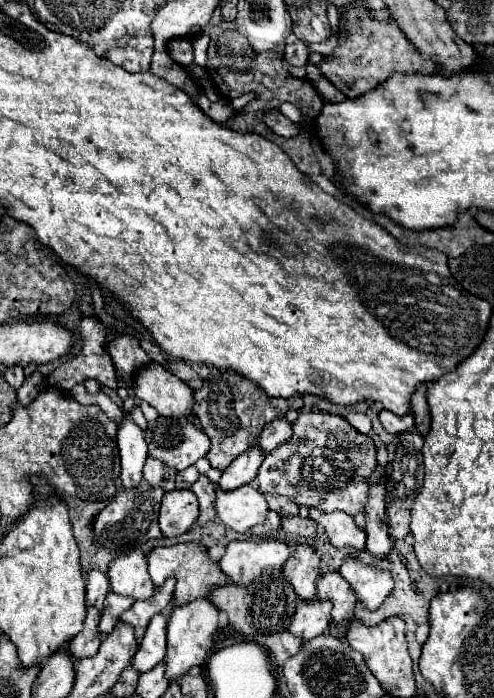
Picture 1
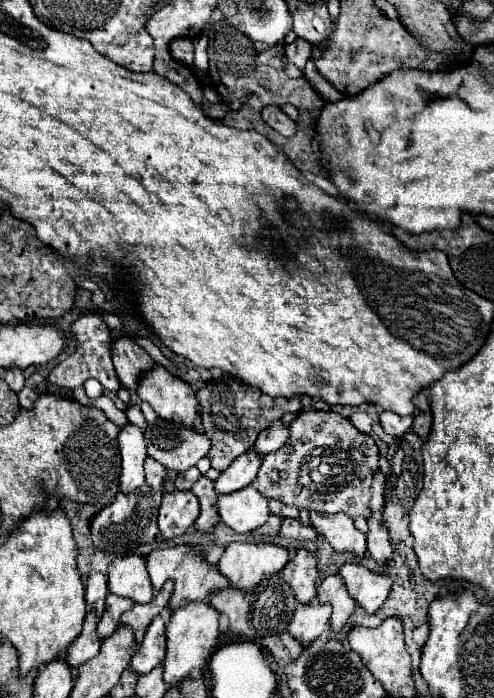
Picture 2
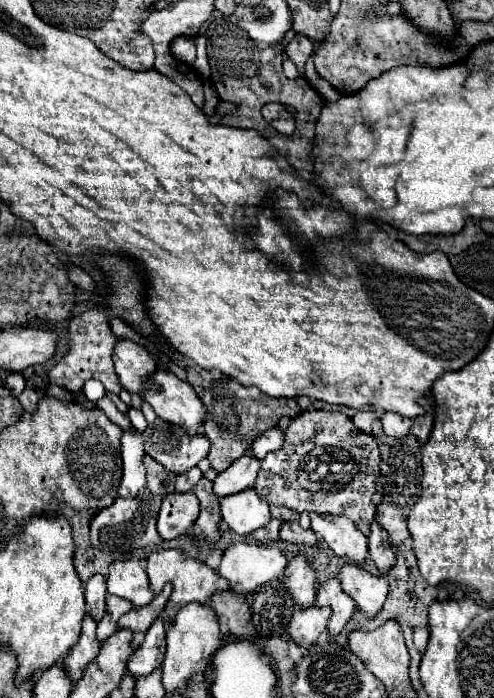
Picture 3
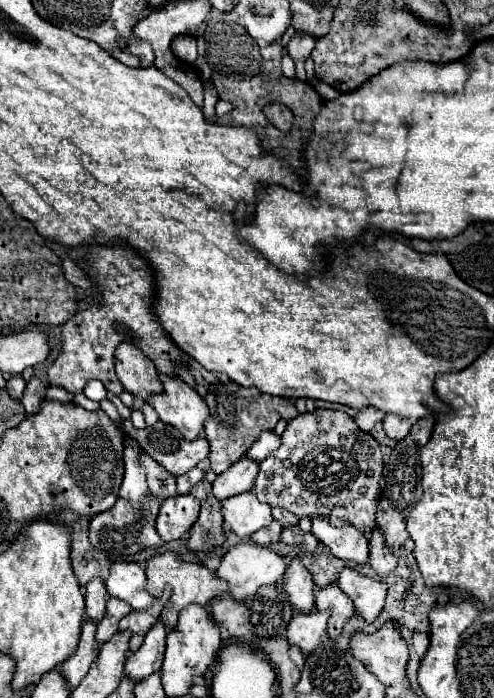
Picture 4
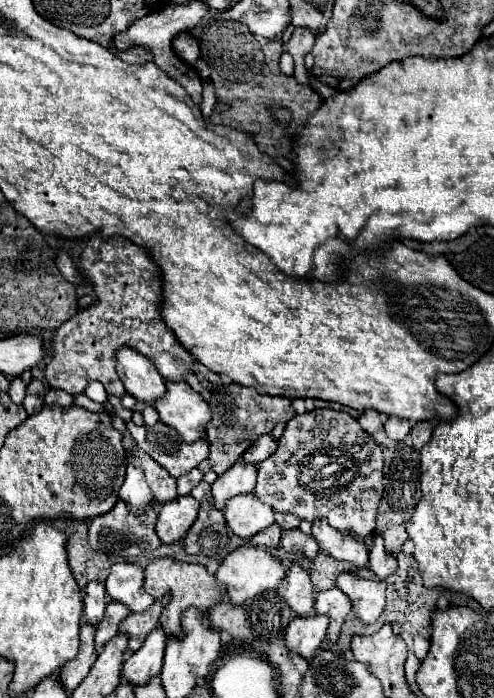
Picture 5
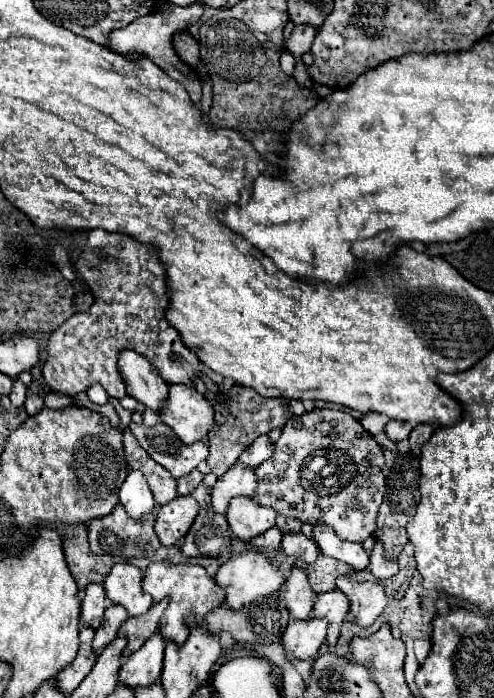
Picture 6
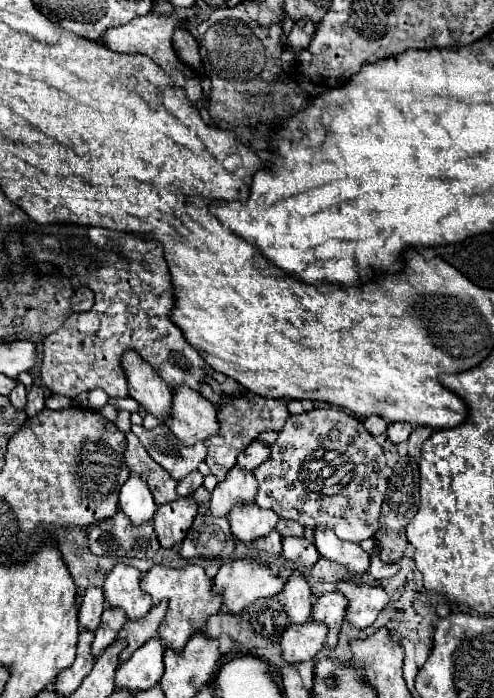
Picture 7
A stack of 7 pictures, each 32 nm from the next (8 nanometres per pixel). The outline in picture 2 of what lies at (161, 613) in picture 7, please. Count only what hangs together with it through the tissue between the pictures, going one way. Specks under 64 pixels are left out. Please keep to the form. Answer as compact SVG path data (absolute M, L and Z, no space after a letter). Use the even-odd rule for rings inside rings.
M166 582L162 586L162 590L152 598L152 602L148 602L148 604L136 604L132 610L128 610L120 618L122 626L130 626L134 630L136 644L140 644L144 640L144 632L150 626L150 622L154 620L154 616L158 616L168 606L168 600L172 596L172 586L174 586L172 582Z

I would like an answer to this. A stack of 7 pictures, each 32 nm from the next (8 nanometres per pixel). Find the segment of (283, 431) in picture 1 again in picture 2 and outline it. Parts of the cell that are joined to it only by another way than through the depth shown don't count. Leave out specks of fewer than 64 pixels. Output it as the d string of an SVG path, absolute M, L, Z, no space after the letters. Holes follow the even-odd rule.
M276 420L270 428L258 434L258 440L254 442L254 452L262 458L268 452L282 448L282 444L286 444L286 438L288 438L288 428L280 420Z

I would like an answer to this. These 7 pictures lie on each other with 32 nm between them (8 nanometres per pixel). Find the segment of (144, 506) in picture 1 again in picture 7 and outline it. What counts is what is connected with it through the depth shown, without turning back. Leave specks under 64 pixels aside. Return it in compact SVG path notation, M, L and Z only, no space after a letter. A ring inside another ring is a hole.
M118 514L104 520L88 530L90 550L98 556L134 556L134 558L154 558L160 544L152 530L152 522L142 526L132 526L132 522Z

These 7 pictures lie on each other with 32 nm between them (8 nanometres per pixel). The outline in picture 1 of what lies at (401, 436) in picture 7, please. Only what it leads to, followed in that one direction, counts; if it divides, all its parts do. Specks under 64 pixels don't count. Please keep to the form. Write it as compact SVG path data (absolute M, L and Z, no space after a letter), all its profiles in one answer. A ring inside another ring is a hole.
M382 410L380 412L380 422L382 422L386 432L390 432L390 434L402 434L402 432L406 432L414 424L414 418L412 418L412 414L396 416L390 410Z

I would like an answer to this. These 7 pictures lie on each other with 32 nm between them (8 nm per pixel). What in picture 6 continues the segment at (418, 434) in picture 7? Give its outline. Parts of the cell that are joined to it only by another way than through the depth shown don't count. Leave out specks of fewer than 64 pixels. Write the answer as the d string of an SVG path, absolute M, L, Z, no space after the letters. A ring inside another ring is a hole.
M418 424L418 426L410 432L408 442L410 442L410 452L412 452L414 456L420 456L420 448L422 448L422 444L432 436L432 432L434 432L434 426L430 426L430 424Z

